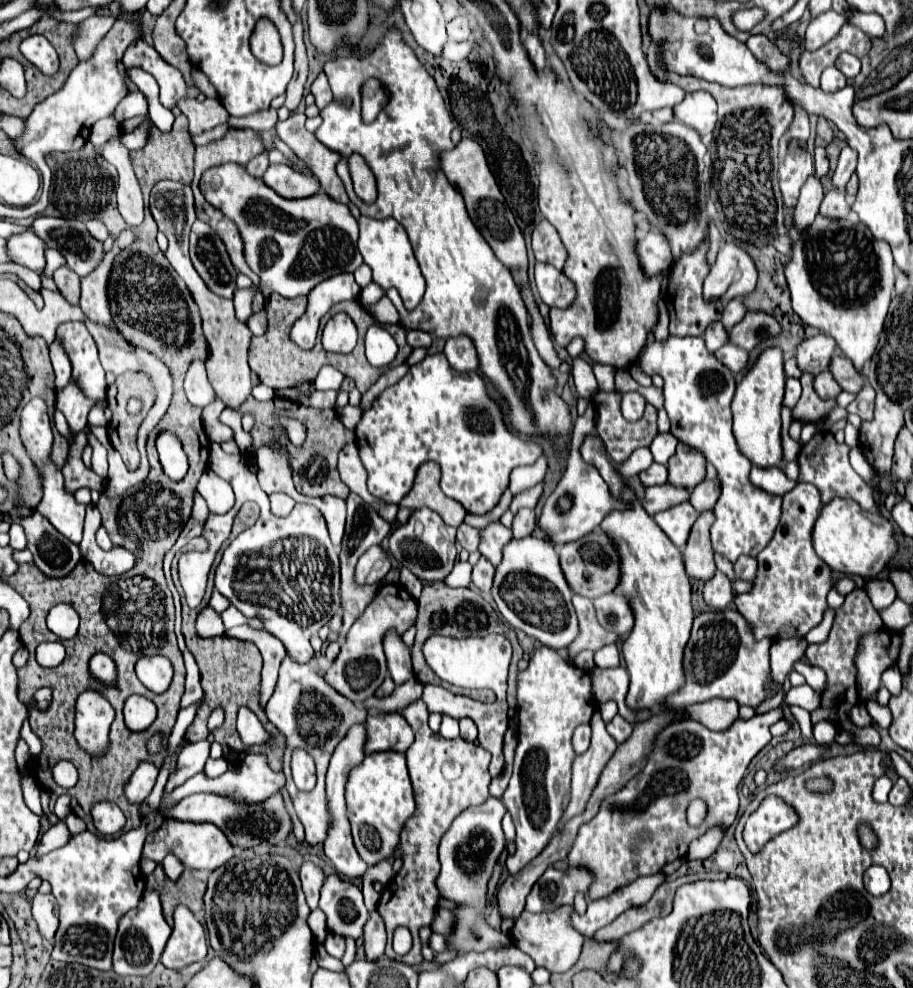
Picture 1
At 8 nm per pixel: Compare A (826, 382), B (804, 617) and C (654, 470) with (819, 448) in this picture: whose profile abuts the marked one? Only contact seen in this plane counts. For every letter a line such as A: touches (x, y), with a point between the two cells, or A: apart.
A: apart
B: touches (816, 487)
C: apart

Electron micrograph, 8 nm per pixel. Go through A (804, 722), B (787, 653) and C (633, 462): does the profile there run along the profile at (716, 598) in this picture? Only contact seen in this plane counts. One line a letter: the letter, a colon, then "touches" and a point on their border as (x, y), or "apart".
A: apart
B: apart
C: apart

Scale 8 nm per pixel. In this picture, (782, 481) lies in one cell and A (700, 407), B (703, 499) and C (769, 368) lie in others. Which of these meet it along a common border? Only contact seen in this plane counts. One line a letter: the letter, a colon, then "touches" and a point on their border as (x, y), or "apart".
A: touches (760, 487)
B: apart
C: touches (765, 467)

